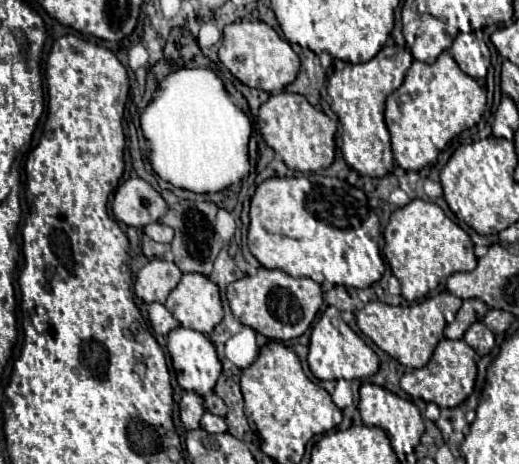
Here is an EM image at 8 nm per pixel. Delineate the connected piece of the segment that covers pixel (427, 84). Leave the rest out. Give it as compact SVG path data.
M444 51L434 63L414 61L406 73L404 83L392 95L388 95L385 102L384 118L392 135L392 155L396 163L406 171L408 169L420 171L428 163L434 163L438 153L446 147L446 143L452 137L456 137L458 133L470 129L480 121L484 109L486 109L486 91L476 83L476 79L462 73L462 69L448 51Z

